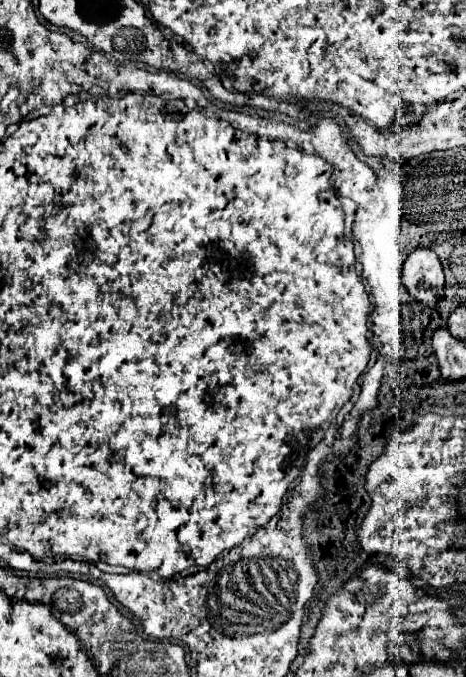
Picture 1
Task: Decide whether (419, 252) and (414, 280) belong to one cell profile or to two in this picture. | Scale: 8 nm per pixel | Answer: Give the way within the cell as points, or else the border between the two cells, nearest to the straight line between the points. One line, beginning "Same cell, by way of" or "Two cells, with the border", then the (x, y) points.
Same cell, by way of (416, 266)

